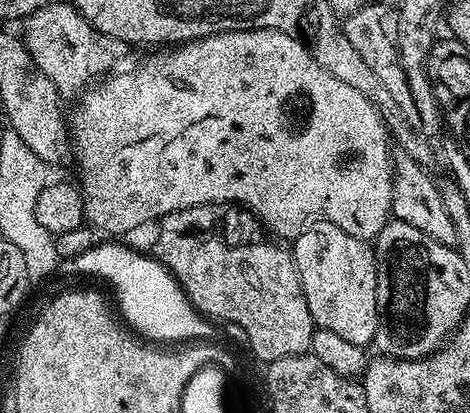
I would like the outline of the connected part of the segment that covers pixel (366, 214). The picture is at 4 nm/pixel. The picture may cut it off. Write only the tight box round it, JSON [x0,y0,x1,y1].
[68,31,393,241]

